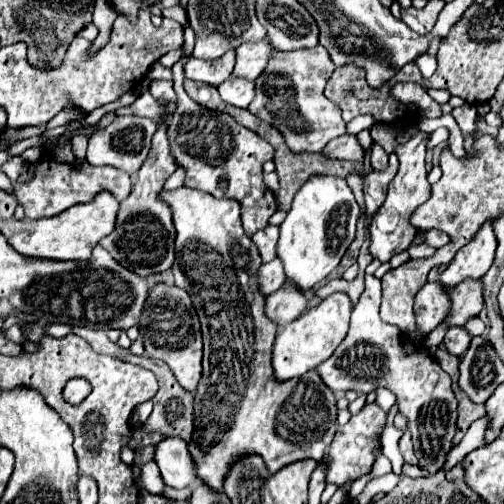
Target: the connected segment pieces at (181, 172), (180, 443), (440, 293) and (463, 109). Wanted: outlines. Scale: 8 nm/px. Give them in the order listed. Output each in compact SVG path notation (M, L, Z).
M177 165L175 173L173 173L173 175L167 179L165 189L177 189L177 187L183 187L183 185L185 185L185 167Z
M165 437L155 449L155 461L169 487L185 489L199 479L193 455L189 453L187 443L179 437Z
M429 281L415 297L415 313L417 325L423 333L431 333L449 313L451 309L451 295L439 281Z
M465 103L465 105L461 105L461 107L455 107L455 109L451 111L451 114L455 117L455 121L459 123L461 131L467 135L467 141L465 141L467 153L473 153L471 133L473 133L473 129L475 129L475 119L477 119L477 109L475 109L475 105Z

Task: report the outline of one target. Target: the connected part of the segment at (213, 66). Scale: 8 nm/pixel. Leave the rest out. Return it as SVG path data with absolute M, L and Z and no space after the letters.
M231 49L221 59L215 59L215 61L189 57L189 61L185 63L185 77L217 87L231 77L233 67L235 67L235 49Z

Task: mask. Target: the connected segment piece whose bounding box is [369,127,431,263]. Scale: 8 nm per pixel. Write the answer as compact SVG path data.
M371 127L371 137L377 145L381 145L385 151L395 151L399 155L399 173L395 175L395 179L389 183L389 193L385 203L379 207L379 211L373 215L371 223L369 223L369 235L371 235L371 243L369 243L369 253L379 259L381 263L389 261L395 253L405 251L413 239L415 239L415 227L409 223L411 213L429 199L429 181L427 181L427 171L425 171L425 151L427 151L427 141L429 141L429 133L415 133L405 145L397 145L397 141L393 139L393 133L385 131L385 129L375 129Z

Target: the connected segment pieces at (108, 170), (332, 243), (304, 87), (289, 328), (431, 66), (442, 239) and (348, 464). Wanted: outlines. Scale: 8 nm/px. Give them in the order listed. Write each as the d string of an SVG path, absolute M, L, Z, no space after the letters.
M51 155L51 163L43 157L35 163L35 171L33 171L31 179L13 181L11 185L13 185L13 193L15 193L17 201L25 209L27 219L41 219L41 217L59 215L61 211L65 211L77 203L87 203L101 189L109 189L119 201L123 201L129 195L131 177L123 169L115 169L115 167L87 167L83 171L75 171L73 165L61 163Z
M311 175L295 193L291 211L281 223L277 255L283 261L287 279L303 291L323 281L339 265L343 253L355 239L357 219L359 205L345 179L335 175Z
M323 45L287 53L277 51L273 53L265 73L261 73L255 81L257 93L249 105L249 111L279 129L293 153L313 153L317 151L317 137L339 137L347 133L341 107L323 95L325 83L333 75L333 69L335 65Z
M333 293L327 299L323 299L319 305L307 309L301 317L295 321L289 321L279 329L279 335L275 339L273 347L273 369L275 377L285 381L293 377L301 377L305 371L315 369L319 363L329 359L337 345L345 339L349 329L349 317L353 311L353 303L347 293Z
M425 52L423 55L419 56L415 63L421 71L422 76L426 79L429 79L437 68L436 58L429 55L428 52Z
M429 229L429 231L419 231L421 233L421 239L425 245L429 247L439 247L439 245L445 245L449 243L449 235L443 233L443 231L437 231L437 229Z
M365 405L361 409L361 413L353 415L349 419L349 423L341 425L335 433L335 439L331 443L331 449L329 449L329 455L331 455L331 461L325 465L325 471L327 471L327 483L335 483L335 485L343 485L345 481L349 481L349 477L361 477L365 473L369 473L371 465L373 465L373 449L377 447L379 443L379 437L381 437L381 431L385 427L385 413L377 407L377 405Z

